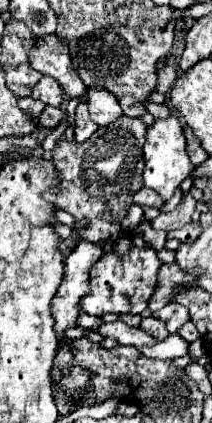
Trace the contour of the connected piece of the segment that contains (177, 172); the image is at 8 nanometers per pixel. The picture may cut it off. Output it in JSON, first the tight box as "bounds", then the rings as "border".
{"bounds":[144,115,194,201],"border":[[[170,115],[168,119],[156,119],[148,129],[146,129],[146,145],[144,145],[144,187],[154,189],[164,201],[168,201],[174,191],[180,187],[180,183],[194,171],[194,165],[190,163],[186,155],[186,139],[184,139],[184,129],[176,115]]]}

